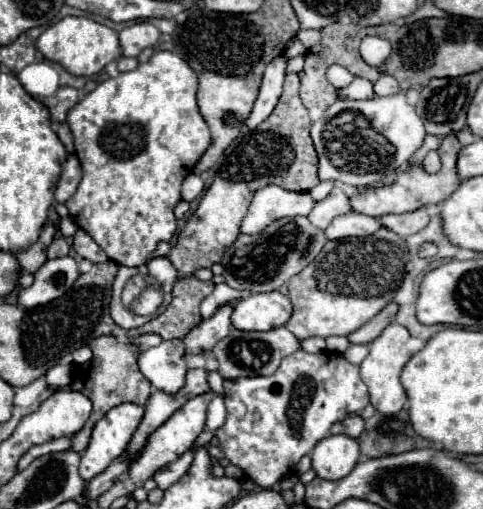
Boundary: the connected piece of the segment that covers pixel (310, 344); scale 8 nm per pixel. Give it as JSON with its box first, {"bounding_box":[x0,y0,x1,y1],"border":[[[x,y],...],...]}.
{"bounding_box":[301,338,325,352],"border":[[[307,338],[301,342],[301,348],[305,352],[325,352],[325,340],[323,338]]]}

